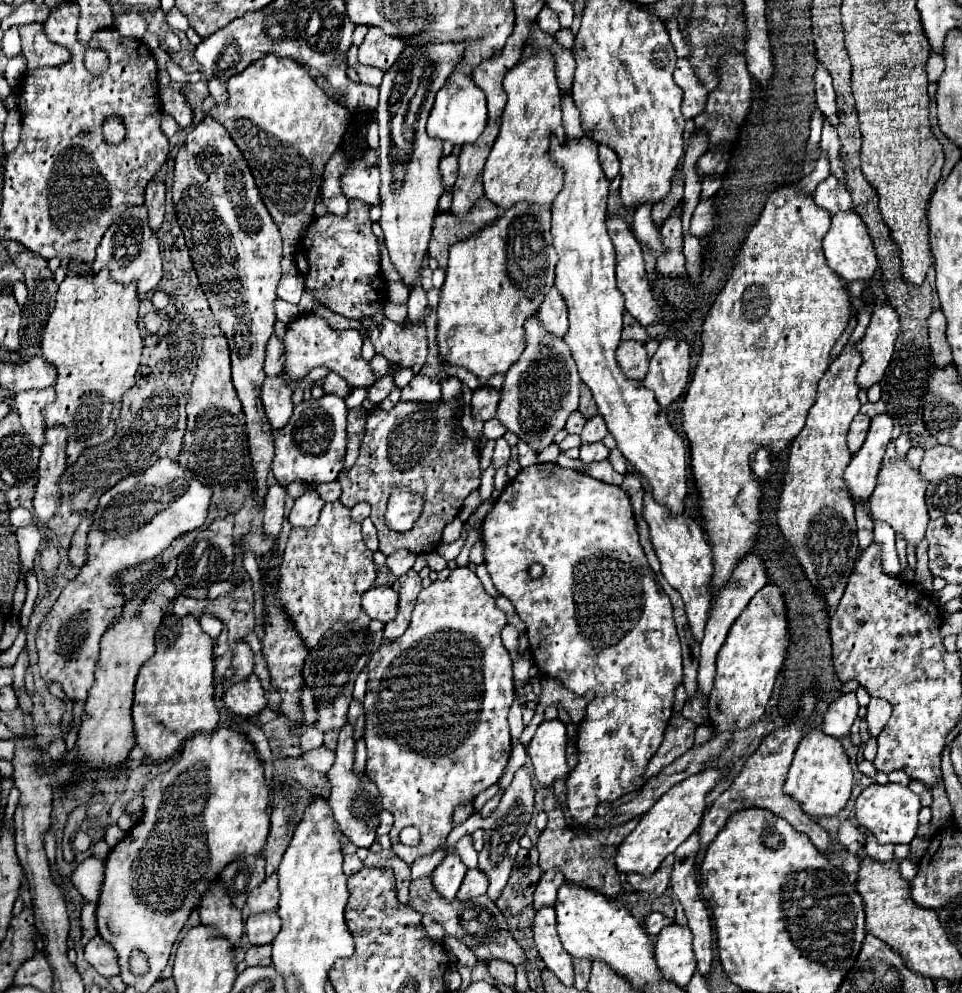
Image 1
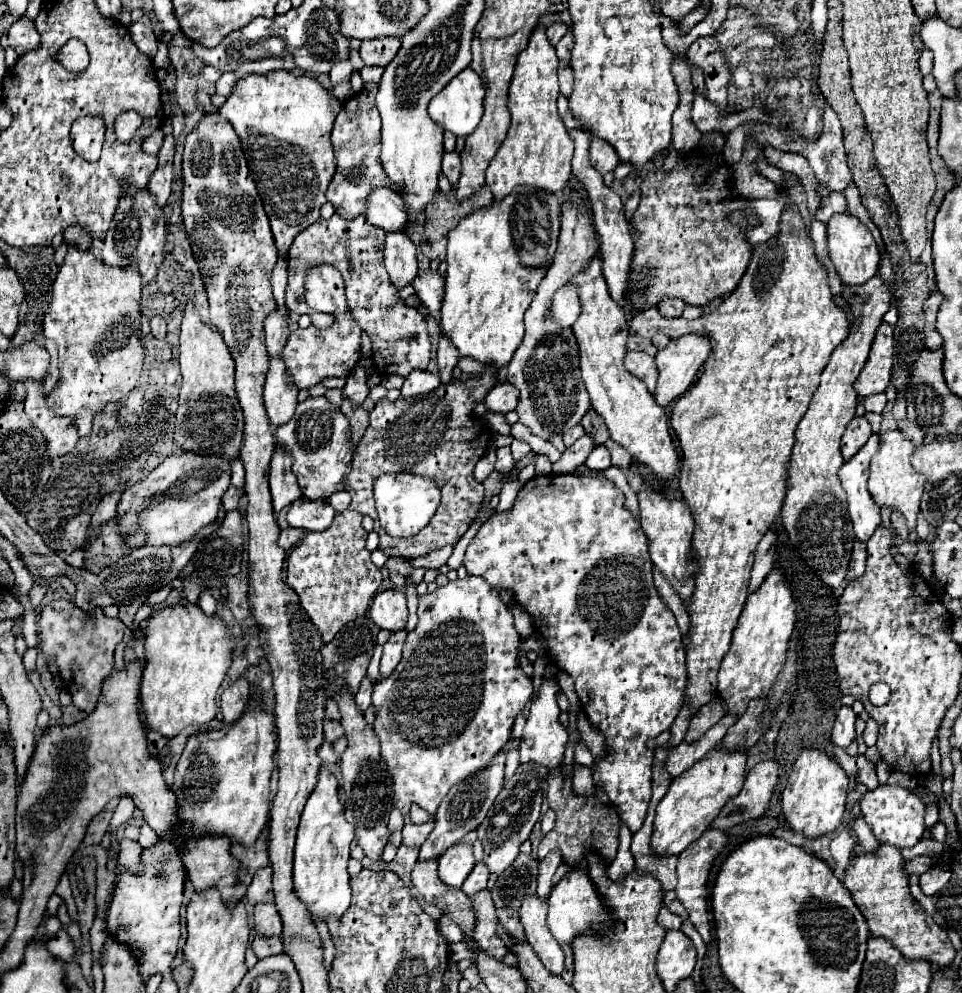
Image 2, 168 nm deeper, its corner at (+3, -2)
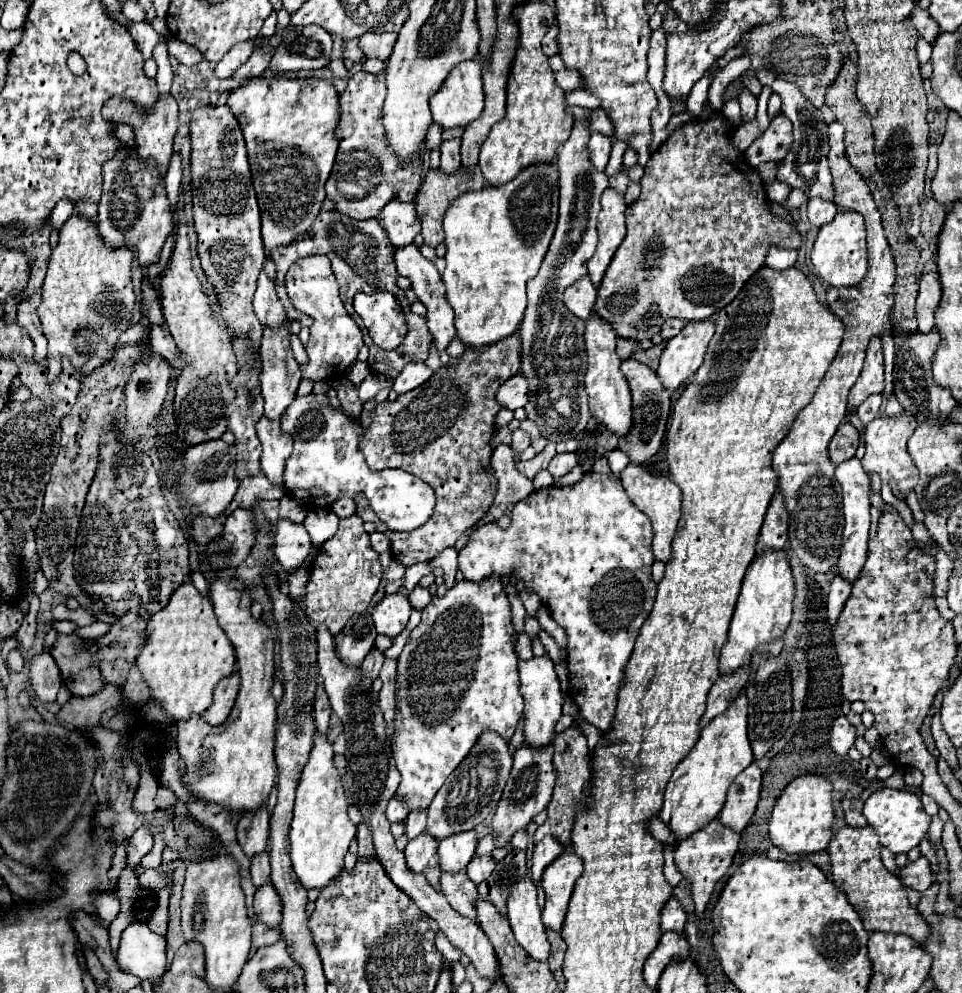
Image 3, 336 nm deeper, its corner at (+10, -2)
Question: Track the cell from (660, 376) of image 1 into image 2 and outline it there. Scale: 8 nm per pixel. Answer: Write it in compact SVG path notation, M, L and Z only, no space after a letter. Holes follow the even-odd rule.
M686 334L670 340L670 344L656 354L658 384L654 398L658 406L668 406L690 388L708 352L710 344L704 336Z

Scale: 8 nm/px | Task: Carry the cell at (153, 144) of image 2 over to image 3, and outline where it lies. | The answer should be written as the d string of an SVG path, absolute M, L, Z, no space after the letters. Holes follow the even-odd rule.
M113 124L111 134L123 142L127 142L130 146L134 147L134 131L131 126L127 124ZM132 139L132 141L130 140Z

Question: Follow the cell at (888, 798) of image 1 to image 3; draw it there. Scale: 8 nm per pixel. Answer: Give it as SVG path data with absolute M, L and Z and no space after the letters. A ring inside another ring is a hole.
M881 788L881 790L873 792L865 800L863 814L865 814L869 826L873 826L873 830L877 832L881 846L889 848L893 854L901 854L901 852L907 854L911 848L919 846L931 824L931 816L923 810L919 796L915 796L913 792L895 790L895 788Z

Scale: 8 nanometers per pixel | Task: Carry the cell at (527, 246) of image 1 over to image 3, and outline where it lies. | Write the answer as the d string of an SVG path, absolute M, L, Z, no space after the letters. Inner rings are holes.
M555 162L527 166L503 186L465 192L443 218L447 268L443 282L455 310L457 336L465 346L487 346L511 336L525 314L527 280L535 278L555 232L559 212L559 172Z

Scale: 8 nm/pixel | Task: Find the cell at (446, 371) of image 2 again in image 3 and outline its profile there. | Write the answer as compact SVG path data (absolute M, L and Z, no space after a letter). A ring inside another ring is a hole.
M409 244L409 246L403 246L403 248L395 250L395 268L397 268L397 272L401 276L407 276L413 282L413 292L427 306L429 332L435 338L437 350L443 352L449 346L449 342L453 340L453 336L455 336L455 326L453 326L453 310L451 310L451 306L449 306L447 298L445 298L445 286L443 286L439 270L435 268L435 264L431 260L421 256L421 252L419 252L419 248L415 244Z

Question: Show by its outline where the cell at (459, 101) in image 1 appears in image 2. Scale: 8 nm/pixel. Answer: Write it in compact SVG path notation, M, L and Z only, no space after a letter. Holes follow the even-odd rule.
M466 68L458 78L436 94L428 106L430 118L452 132L454 136L468 136L480 124L484 112L484 86L480 76Z

